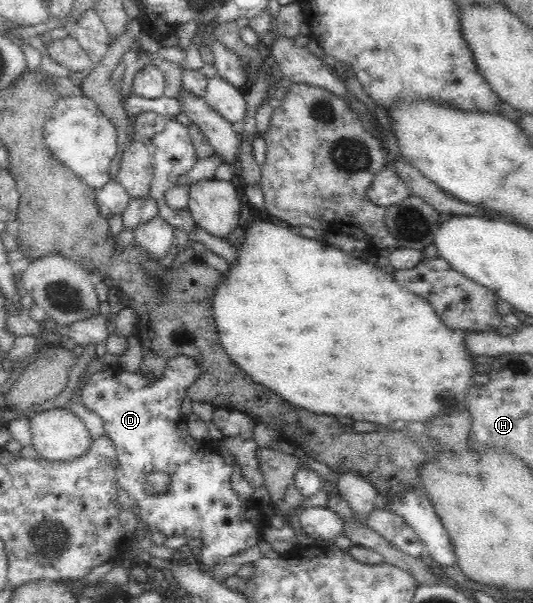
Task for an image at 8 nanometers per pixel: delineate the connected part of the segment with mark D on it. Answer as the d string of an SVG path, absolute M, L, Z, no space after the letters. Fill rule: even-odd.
M181 355L169 360L167 370L159 379L150 379L140 372L124 371L117 364L89 377L80 397L89 410L96 412L102 418L105 434L113 441L116 448L118 462L116 483L131 499L135 500L140 518L148 525L149 532L160 532L165 540L170 536L201 540L197 558L192 562L197 564L199 571L214 578L212 568L228 556L247 550L263 540L263 530L266 526L259 524L251 516L242 515L254 502L242 500L232 490L229 483L232 466L213 449L212 445L194 439L187 433L187 417L181 412L181 404L186 398L185 391L188 386L191 386L200 375L201 369L198 363L193 358ZM157 470L166 472L170 476L171 486L167 492L147 494L144 492L143 483L150 472Z

